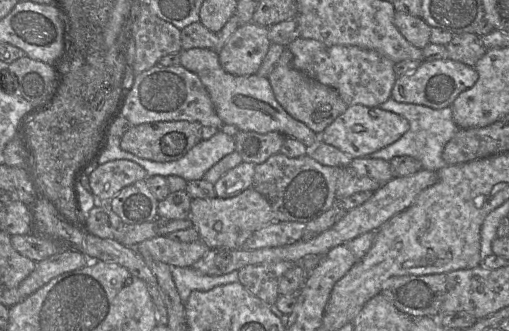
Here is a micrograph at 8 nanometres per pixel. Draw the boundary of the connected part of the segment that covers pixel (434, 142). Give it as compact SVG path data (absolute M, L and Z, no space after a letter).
M391 97L378 107L406 118L409 122L409 129L392 144L383 147L366 157L390 161L394 157L407 155L420 161L423 169L434 172L447 166L442 158L442 153L447 142L459 129L453 120L451 107L432 109L423 105L397 102Z

